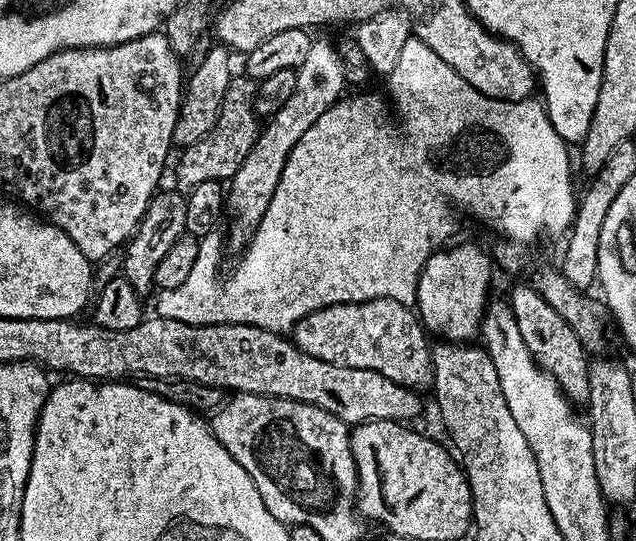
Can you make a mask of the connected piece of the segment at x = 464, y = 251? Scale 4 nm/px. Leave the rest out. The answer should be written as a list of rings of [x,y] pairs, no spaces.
[[[456,246],[453,250],[441,248],[426,260],[418,280],[415,309],[429,335],[450,342],[471,343],[481,333],[488,309],[494,263],[489,251],[480,246]]]

